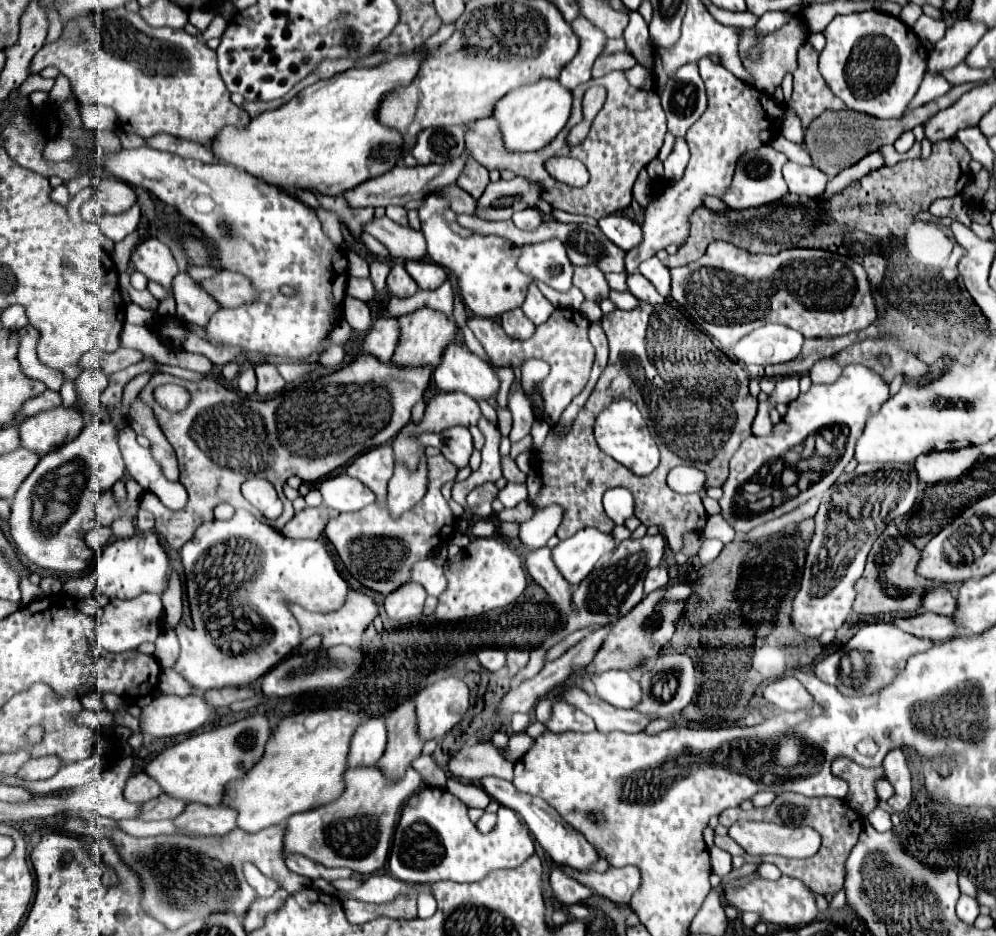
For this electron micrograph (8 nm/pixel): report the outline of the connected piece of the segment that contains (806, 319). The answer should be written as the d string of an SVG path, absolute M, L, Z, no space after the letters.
M721 240L711 242L699 260L671 268L671 298L723 346L739 342L767 322L791 326L805 338L829 338L863 330L877 316L867 274L847 256L809 248L791 248L775 256L749 254Z

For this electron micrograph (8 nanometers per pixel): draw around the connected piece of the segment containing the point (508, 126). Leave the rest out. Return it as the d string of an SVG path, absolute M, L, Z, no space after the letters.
M541 80L537 84L511 90L499 102L495 102L493 118L499 124L503 146L515 152L533 152L547 146L565 126L571 114L571 92L559 86L557 80Z

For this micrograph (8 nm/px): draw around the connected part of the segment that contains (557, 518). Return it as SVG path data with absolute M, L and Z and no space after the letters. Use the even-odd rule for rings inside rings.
M555 504L545 506L543 510L537 510L531 520L519 524L519 538L529 550L541 548L555 534L561 520L563 520L561 506L555 506Z

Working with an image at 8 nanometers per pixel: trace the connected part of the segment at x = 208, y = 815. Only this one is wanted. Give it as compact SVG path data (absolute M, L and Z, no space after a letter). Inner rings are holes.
M187 804L183 814L173 820L175 828L191 836L225 836L235 828L237 812L223 804Z

